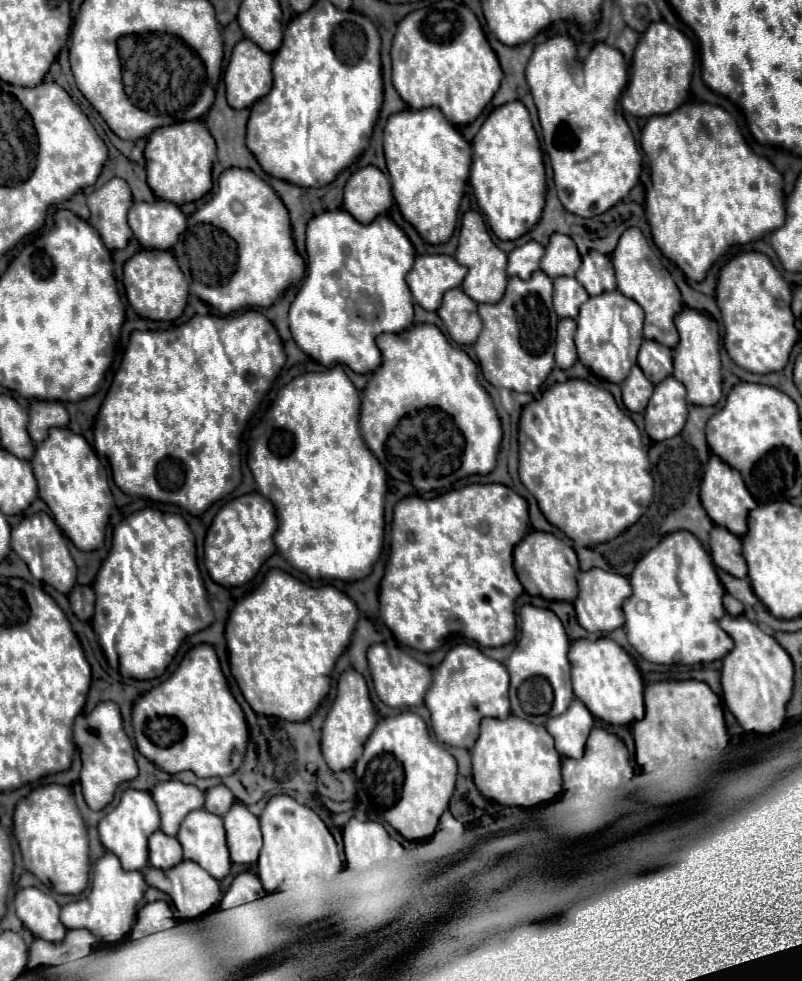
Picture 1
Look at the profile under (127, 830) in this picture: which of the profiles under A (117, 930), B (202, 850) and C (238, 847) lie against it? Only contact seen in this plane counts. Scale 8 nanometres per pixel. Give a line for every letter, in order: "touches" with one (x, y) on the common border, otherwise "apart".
A: touches (121, 864)
B: apart
C: apart

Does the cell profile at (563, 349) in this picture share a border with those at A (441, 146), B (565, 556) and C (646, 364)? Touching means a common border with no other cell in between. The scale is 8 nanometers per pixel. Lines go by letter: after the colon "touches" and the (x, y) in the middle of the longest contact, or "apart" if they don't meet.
A: apart
B: apart
C: apart

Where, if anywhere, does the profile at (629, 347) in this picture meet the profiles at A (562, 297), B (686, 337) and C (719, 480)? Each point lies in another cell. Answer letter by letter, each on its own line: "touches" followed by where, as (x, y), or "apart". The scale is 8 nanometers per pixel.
A: touches (581, 306)
B: apart
C: apart

